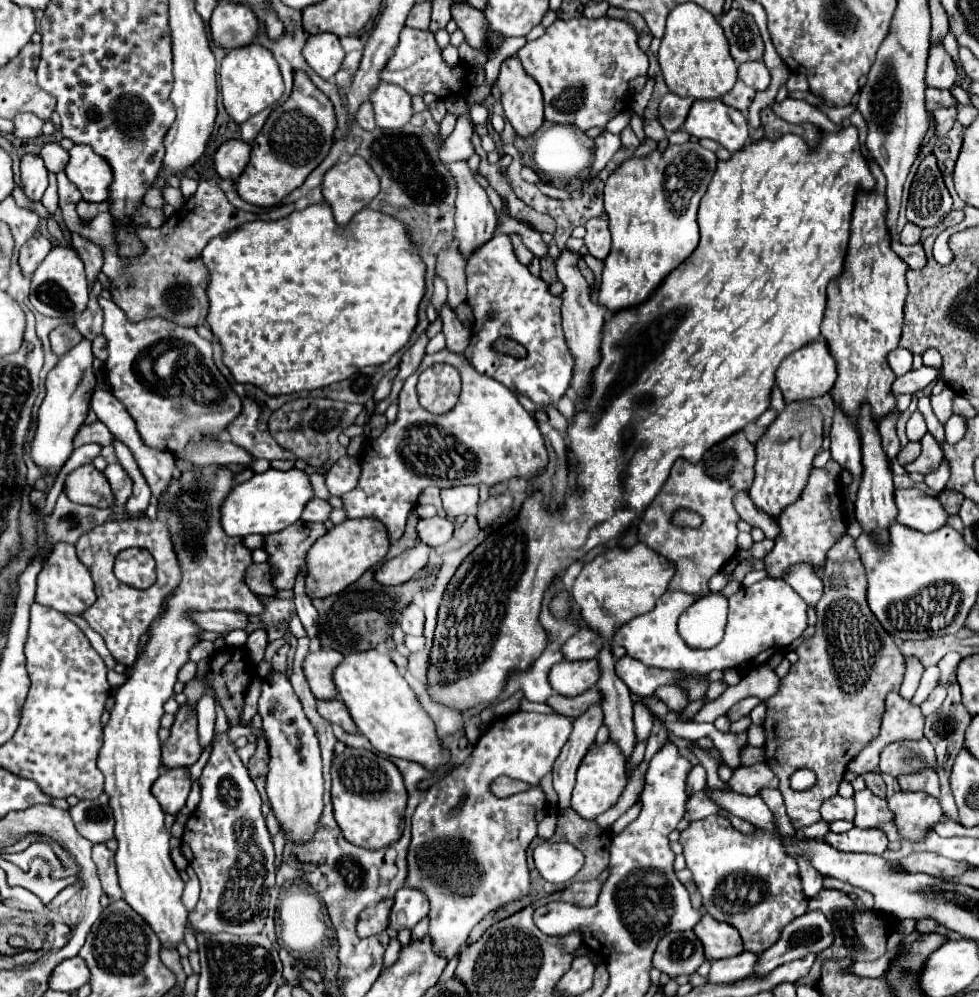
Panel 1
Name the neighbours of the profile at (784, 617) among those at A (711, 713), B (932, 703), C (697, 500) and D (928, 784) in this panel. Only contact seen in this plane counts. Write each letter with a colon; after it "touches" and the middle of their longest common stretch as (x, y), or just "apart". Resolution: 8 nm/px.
A: touches (756, 666)
B: apart
C: touches (683, 592)
D: apart

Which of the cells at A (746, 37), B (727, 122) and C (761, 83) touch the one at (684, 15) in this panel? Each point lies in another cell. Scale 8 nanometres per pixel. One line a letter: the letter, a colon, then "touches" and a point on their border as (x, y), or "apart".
A: touches (727, 42)
B: touches (708, 99)
C: touches (738, 71)

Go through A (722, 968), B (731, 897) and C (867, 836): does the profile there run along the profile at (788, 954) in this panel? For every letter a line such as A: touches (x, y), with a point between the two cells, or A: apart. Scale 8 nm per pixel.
A: touches (756, 964)
B: touches (781, 932)
C: apart

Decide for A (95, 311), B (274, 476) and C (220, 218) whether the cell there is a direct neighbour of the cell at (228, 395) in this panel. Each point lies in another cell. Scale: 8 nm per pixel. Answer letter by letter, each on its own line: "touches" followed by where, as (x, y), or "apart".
A: touches (103, 314)
B: apart
C: touches (150, 317)

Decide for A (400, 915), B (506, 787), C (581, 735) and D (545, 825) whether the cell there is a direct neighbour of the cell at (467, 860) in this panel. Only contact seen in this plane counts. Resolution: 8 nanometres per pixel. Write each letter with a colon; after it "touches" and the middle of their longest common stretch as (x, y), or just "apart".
A: touches (424, 893)
B: touches (510, 794)
C: touches (562, 746)
D: touches (539, 822)

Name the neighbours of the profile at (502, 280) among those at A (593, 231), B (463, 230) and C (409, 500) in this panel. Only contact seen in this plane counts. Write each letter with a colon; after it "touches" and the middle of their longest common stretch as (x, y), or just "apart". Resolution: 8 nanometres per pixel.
A: apart
B: touches (481, 246)
C: touches (499, 382)

